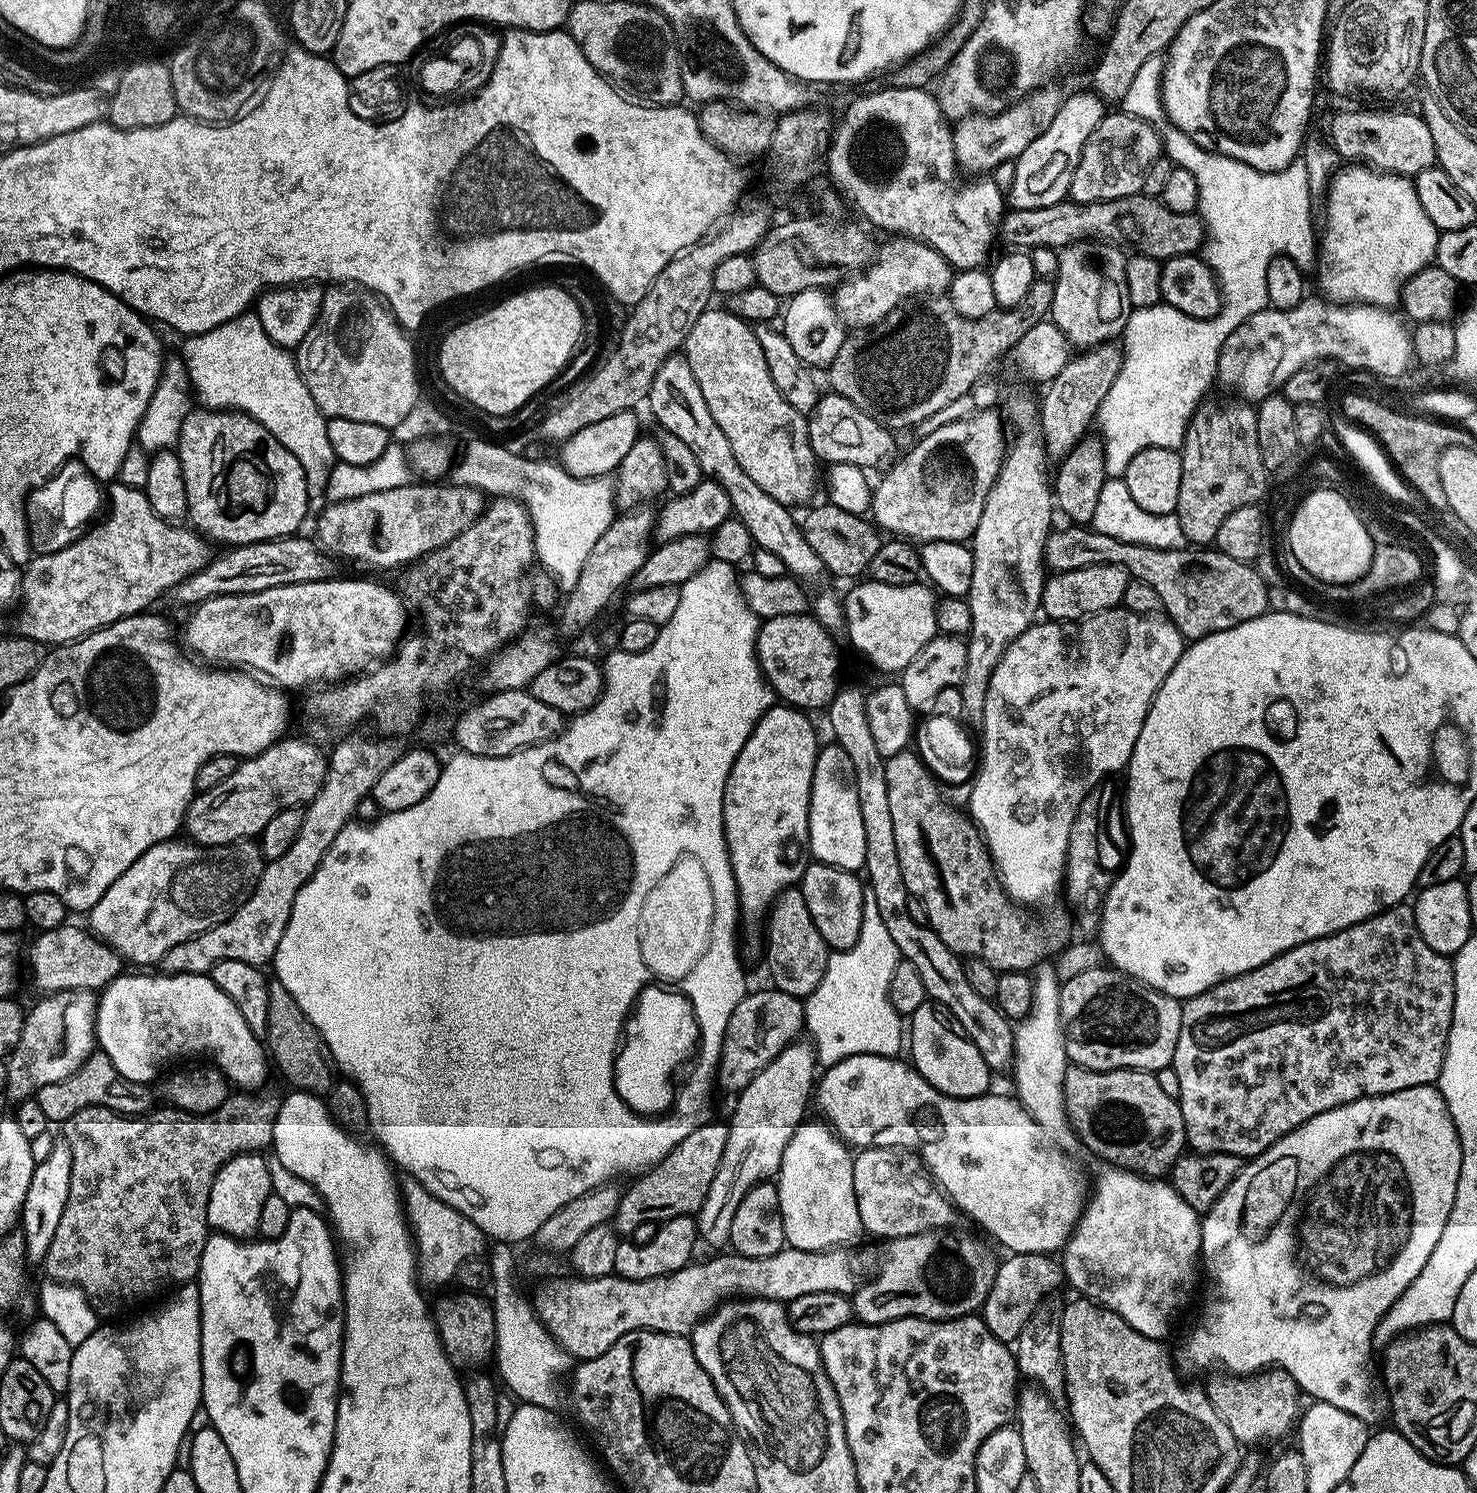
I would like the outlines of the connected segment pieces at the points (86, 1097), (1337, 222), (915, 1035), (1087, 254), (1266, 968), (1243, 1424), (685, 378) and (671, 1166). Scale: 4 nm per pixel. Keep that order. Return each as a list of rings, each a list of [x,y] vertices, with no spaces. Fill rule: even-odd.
[[[96,1050],[84,1059],[81,1068],[70,1074],[70,1078],[62,1082],[50,1082],[50,1086],[42,1086],[42,1090],[36,1092],[34,1099],[38,1106],[42,1106],[42,1114],[46,1114],[50,1122],[66,1122],[83,1108],[99,1108],[112,1114],[147,1113],[153,1107],[152,1090],[149,1085],[135,1084],[122,1078],[122,1074],[114,1070],[114,1062],[110,1062],[104,1052]]]
[[[1344,166],[1329,182],[1327,204],[1324,232],[1322,228],[1318,236],[1319,295],[1333,304],[1374,304],[1387,309],[1399,305],[1407,280],[1435,261],[1440,237],[1434,222],[1426,218],[1422,202],[1418,202],[1415,183],[1393,172],[1378,172],[1367,166]]]
[[[925,1002],[914,1010],[910,1017],[912,1023],[912,1057],[910,1063],[930,1086],[948,1096],[983,1096],[989,1091],[988,1083],[994,1079],[986,1066],[978,1046],[970,1042],[966,1030],[949,1014],[941,1004]]]
[[[1075,240],[1059,249],[1060,261],[1052,289],[1052,323],[1062,330],[1073,349],[1083,350],[1099,344],[1107,344],[1124,331],[1130,305],[1126,290],[1126,262],[1128,256],[1123,247],[1106,240]]]
[[[1408,902],[1396,904],[1392,908],[1384,909],[1383,912],[1377,912],[1376,915],[1366,918],[1362,922],[1358,922],[1346,930],[1338,930],[1329,936],[1314,938],[1310,942],[1294,946],[1290,950],[1278,954],[1270,962],[1266,962],[1262,966],[1258,966],[1246,974],[1232,976],[1229,980],[1224,980],[1221,984],[1214,985],[1213,988],[1206,990],[1202,994],[1188,997],[1182,1004],[1182,1030],[1178,1030],[1178,1046],[1174,1050],[1174,1058],[1170,1065],[1178,1074],[1178,1090],[1180,1091],[1179,1101],[1180,1109],[1182,1110],[1182,1118],[1184,1119],[1184,1139],[1187,1147],[1196,1154],[1201,1152],[1217,1152],[1218,1154],[1230,1154],[1231,1156],[1238,1156],[1241,1158],[1261,1156],[1267,1148],[1274,1146],[1274,1142],[1278,1142],[1283,1136],[1290,1134],[1295,1128],[1302,1126],[1307,1120],[1314,1118],[1318,1114],[1322,1114],[1326,1110],[1334,1110],[1338,1106],[1349,1104],[1355,1100],[1361,1100],[1367,1096],[1385,1096],[1386,1094],[1394,1094],[1398,1090],[1410,1090],[1414,1086],[1422,1086],[1423,1084],[1435,1085],[1442,1074],[1442,1062],[1446,1054],[1446,1046],[1448,1045],[1448,1035],[1450,1034],[1453,1014],[1454,970],[1452,969],[1452,960],[1444,956],[1441,952],[1430,950],[1430,946],[1426,946],[1422,934],[1418,934],[1416,914],[1413,905]]]
[[[1265,1368],[1251,1376],[1219,1374],[1206,1383],[1208,1401],[1218,1410],[1222,1422],[1230,1426],[1236,1443],[1241,1446],[1260,1444],[1263,1440],[1280,1440],[1288,1431],[1293,1431],[1302,1412],[1300,1387],[1281,1368]]]
[[[675,354],[666,358],[662,366],[658,366],[658,374],[654,374],[654,382],[648,391],[646,408],[664,427],[663,431],[674,438],[682,438],[690,450],[694,450],[694,458],[698,458],[701,473],[709,480],[716,480],[726,490],[732,503],[735,519],[741,520],[750,530],[752,543],[756,548],[770,550],[770,554],[782,558],[785,573],[791,574],[801,582],[816,580],[825,575],[826,569],[822,558],[814,554],[814,546],[806,542],[801,521],[796,520],[793,513],[784,504],[774,502],[750,474],[738,466],[738,458],[734,458],[734,450],[730,450],[730,442],[726,434],[714,418],[710,418],[710,409],[706,407],[706,398],[702,398],[702,390],[698,386],[698,378],[694,378],[694,370],[690,370],[690,362],[683,354]]]
[[[709,1122],[698,1126],[694,1134],[686,1134],[670,1154],[666,1154],[658,1163],[652,1165],[627,1189],[623,1189],[620,1204],[616,1208],[614,1227],[620,1234],[636,1234],[643,1224],[651,1220],[663,1222],[679,1216],[691,1216],[699,1213],[706,1202],[706,1194],[710,1194],[710,1186],[714,1183],[714,1174],[718,1174],[718,1166],[722,1162],[722,1150],[726,1150],[728,1124]]]

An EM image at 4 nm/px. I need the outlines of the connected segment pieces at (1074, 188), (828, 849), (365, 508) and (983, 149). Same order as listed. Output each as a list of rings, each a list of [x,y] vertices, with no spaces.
[[[1123,110],[1109,111],[1102,122],[1098,122],[1094,134],[1090,134],[1070,173],[1072,181],[1068,187],[1068,196],[1078,204],[1135,196],[1141,191],[1144,176],[1161,156],[1160,132],[1153,125]]]
[[[828,742],[816,753],[808,807],[808,851],[819,863],[855,873],[863,869],[866,858],[866,829],[862,827],[862,810],[858,810],[854,765],[835,742]]]
[[[409,482],[394,490],[329,503],[316,524],[315,539],[329,557],[341,556],[372,568],[396,568],[446,546],[484,513],[486,496],[478,488],[455,482],[420,483]]]
[[[1053,86],[1037,88],[1029,92],[1014,104],[1009,104],[1000,112],[991,114],[969,114],[963,120],[955,121],[952,128],[952,145],[956,155],[956,163],[961,169],[972,174],[991,173],[994,166],[998,166],[1007,160],[1015,160],[1020,157],[1022,150],[1054,122],[1054,114],[1058,114],[1062,92]]]

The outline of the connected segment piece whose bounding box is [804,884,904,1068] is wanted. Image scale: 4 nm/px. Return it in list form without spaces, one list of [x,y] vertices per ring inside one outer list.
[[[864,885],[862,925],[858,941],[844,952],[829,953],[822,981],[805,999],[805,1029],[811,1034],[821,1067],[858,1054],[897,1057],[902,1046],[903,1019],[891,1002],[893,974],[901,960],[894,938],[883,925],[874,890]]]

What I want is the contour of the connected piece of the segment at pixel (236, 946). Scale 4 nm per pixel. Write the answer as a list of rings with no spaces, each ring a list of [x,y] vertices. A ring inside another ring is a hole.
[[[349,734],[335,745],[328,756],[328,773],[318,790],[318,794],[309,800],[303,809],[302,826],[298,838],[290,842],[290,850],[282,858],[265,863],[258,878],[256,888],[245,904],[236,909],[236,913],[227,916],[223,922],[210,930],[198,933],[186,942],[178,942],[162,961],[163,971],[168,974],[208,974],[218,962],[250,962],[264,966],[275,957],[278,942],[290,922],[290,910],[294,910],[294,898],[298,890],[312,877],[314,870],[322,862],[326,850],[338,838],[353,817],[356,816],[358,802],[369,799],[374,782],[390,770],[390,766],[400,757],[401,745],[392,740],[379,740],[376,736]]]

